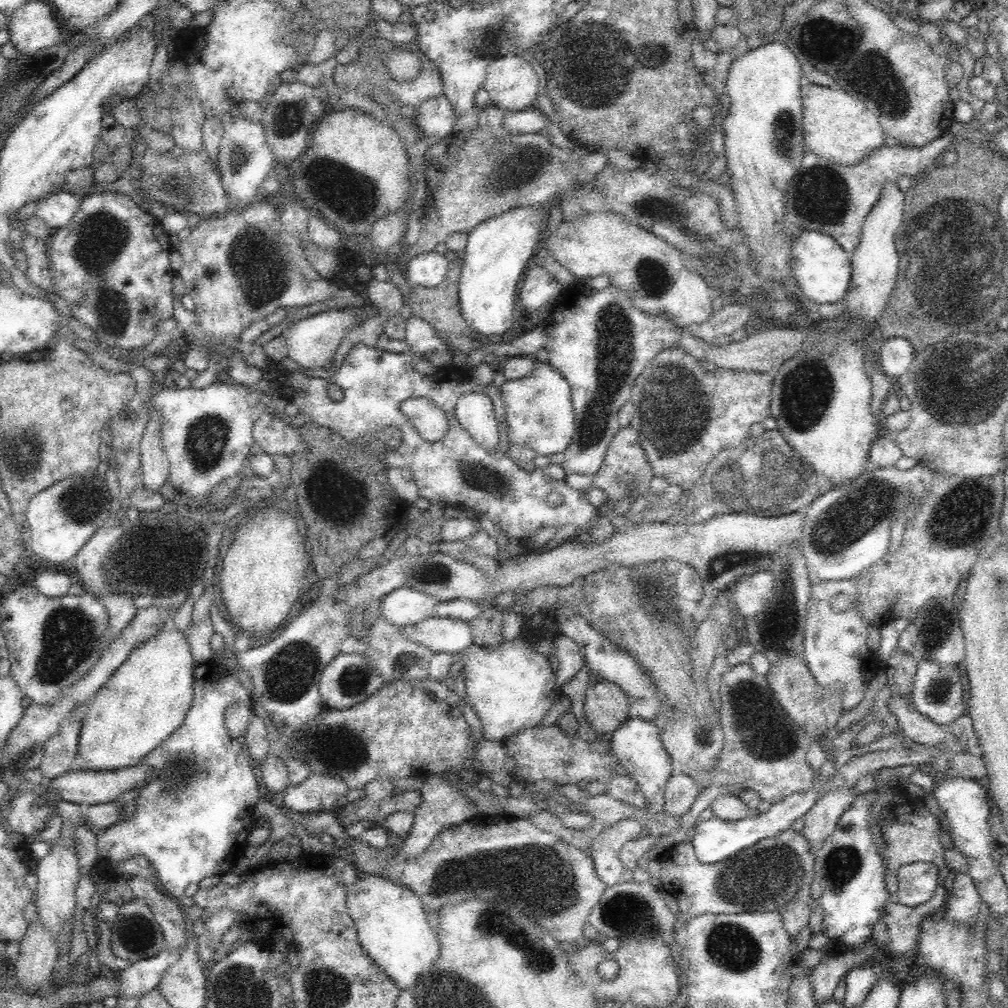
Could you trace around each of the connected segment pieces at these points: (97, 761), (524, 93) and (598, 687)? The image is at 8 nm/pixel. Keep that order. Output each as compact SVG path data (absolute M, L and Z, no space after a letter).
M170 625L137 647L87 705L78 739L77 763L80 762L80 766L76 768L88 773L104 773L118 771L146 759L184 722L193 700L195 668L186 634L171 629Z
M516 52L487 64L483 87L488 91L491 105L503 111L529 109L540 91L538 76L528 59L519 58Z
M600 681L586 690L585 719L599 737L612 735L628 720L629 701L630 698L614 682Z

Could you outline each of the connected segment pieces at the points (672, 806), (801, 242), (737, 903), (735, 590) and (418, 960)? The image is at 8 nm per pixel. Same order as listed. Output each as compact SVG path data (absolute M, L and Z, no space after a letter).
M673 774L664 788L663 810L672 816L684 816L699 794L690 775Z
M804 232L802 236L796 235L794 248L792 248L793 276L797 279L797 287L800 287L799 299L819 304L835 303L843 300L851 284L852 265L850 255L834 240L833 235L822 232Z
M778 836L763 838L754 846L714 864L702 864L690 841L667 848L658 859L660 890L678 899L677 920L682 922L704 913L781 912L796 901L796 894L804 884L805 870L800 865L800 856Z
M758 571L747 578L742 578L732 584L729 589L733 593L733 602L740 611L741 618L756 616L767 600L771 597L774 577L769 571Z
M366 874L348 890L346 909L356 925L362 948L398 987L414 990L416 982L438 962L438 935L428 925L420 898L409 888L380 875Z

